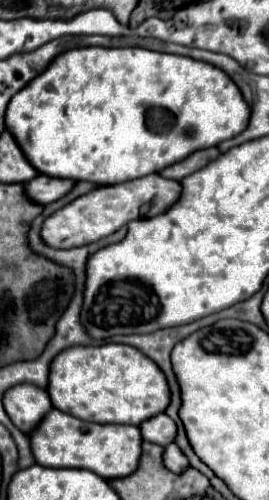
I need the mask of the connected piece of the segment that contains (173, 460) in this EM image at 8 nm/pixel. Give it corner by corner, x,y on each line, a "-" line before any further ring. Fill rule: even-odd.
169,443
163,449
163,465
173,473
181,473
189,465
189,461
185,461
185,455
181,455
181,449
175,443

